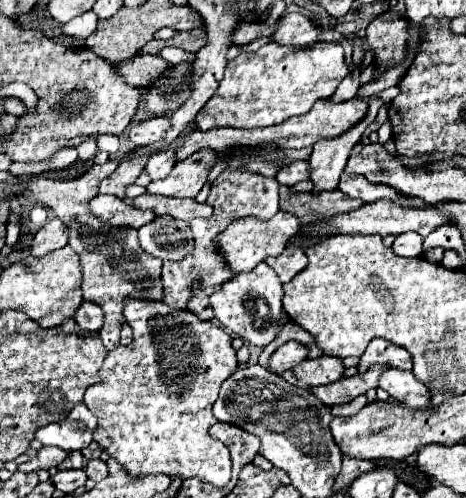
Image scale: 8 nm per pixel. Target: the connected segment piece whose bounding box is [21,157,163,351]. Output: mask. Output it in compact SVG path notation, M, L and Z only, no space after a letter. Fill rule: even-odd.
M113 157L105 165L93 165L85 175L73 181L51 181L45 177L37 177L31 181L31 189L25 191L21 197L31 203L41 203L51 207L55 215L69 227L69 245L77 251L83 269L83 297L99 305L105 313L105 327L99 331L103 345L107 351L119 345L119 333L125 323L123 319L123 299L147 299L147 301L161 301L163 299L163 285L161 285L161 265L163 261L143 251L137 239L137 231L131 227L115 229L111 223L103 223L95 217L89 209L89 201L99 195L99 183L107 175L115 171L115 167L123 161L123 157Z

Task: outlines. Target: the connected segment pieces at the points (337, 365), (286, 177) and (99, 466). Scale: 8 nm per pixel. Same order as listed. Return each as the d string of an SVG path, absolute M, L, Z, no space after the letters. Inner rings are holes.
M323 355L323 357L317 357L317 359L305 359L293 371L295 371L297 379L317 387L317 385L327 385L331 381L337 381L343 375L345 365L343 365L341 359Z
M307 160L293 161L283 171L279 171L281 185L295 185L295 183L308 180L309 177L310 165Z
M91 459L87 463L87 469L85 471L87 471L89 479L93 479L93 481L101 481L101 479L107 477L107 465L101 459Z

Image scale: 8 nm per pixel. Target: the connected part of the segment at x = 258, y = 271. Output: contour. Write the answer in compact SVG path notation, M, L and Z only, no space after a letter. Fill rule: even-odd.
M259 263L253 271L247 273L239 273L235 275L235 279L229 279L227 283L221 285L221 289L217 289L211 295L211 307L215 311L215 317L221 321L221 325L229 331L233 331L237 337L241 337L247 343L253 345L261 345L261 331L271 327L273 319L267 319L263 313L273 313L273 317L277 319L283 311L281 301L273 301L273 303L265 303L263 299L283 299L283 289L281 289L281 281L277 277L277 273L267 265L267 263Z

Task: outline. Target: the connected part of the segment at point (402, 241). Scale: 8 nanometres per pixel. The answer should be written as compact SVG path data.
M419 233L397 235L393 251L401 257L421 257L423 255L423 237Z

